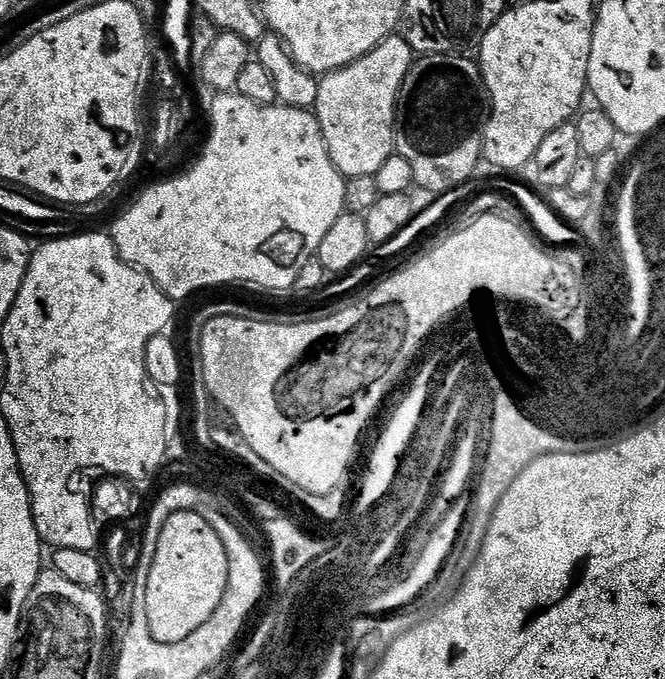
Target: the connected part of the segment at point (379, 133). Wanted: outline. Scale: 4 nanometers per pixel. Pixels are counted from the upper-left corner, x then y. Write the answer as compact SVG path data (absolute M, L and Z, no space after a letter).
M403 35L385 38L374 50L319 77L314 115L330 158L343 176L375 176L386 158L396 152L396 107L414 53Z

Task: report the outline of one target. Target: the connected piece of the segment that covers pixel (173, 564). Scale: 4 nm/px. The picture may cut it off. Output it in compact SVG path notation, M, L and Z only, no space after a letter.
M199 511L171 514L162 527L146 588L146 617L158 642L173 644L190 638L218 610L228 585L228 555L222 538Z

